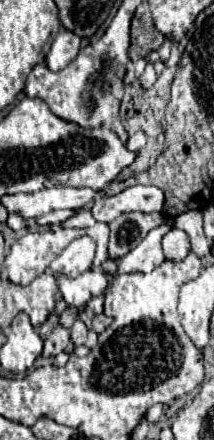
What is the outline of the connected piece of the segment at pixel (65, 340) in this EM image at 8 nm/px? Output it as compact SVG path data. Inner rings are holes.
M57 326L45 340L43 356L57 356L59 352L65 350L67 344L69 344L69 330L63 326Z

